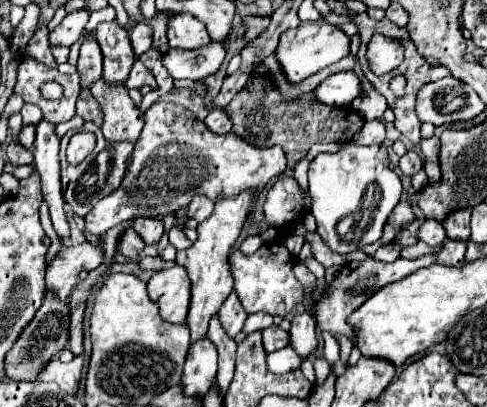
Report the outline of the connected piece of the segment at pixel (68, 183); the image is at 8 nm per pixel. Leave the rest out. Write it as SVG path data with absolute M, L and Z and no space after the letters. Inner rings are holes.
M90 121L82 125L82 131L92 131L98 137L96 149L80 165L70 165L66 161L64 149L60 149L60 173L62 173L64 199L68 201L68 205L72 207L72 211L76 215L86 217L86 213L94 207L94 203L98 203L102 197L116 191L116 187L120 185L120 181L126 173L126 159L132 153L132 143L110 143L110 141L106 141L100 127L96 123L90 123Z

